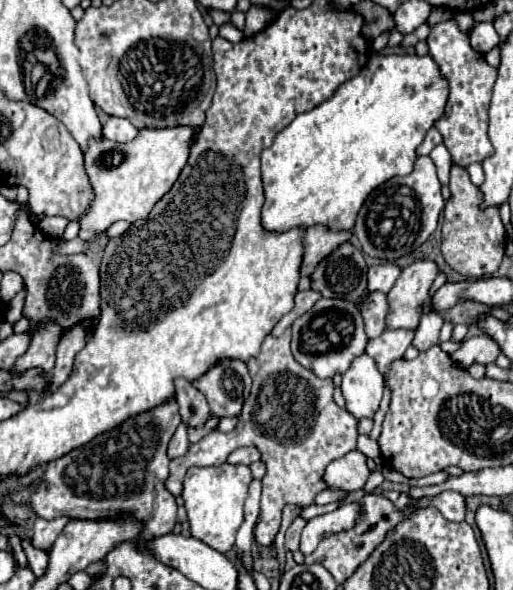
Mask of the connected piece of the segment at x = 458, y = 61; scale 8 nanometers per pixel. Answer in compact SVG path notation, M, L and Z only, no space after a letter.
M444 21L432 27L428 39L428 53L436 61L440 75L448 81L448 103L444 109L444 115L434 123L434 127L444 137L444 145L452 155L452 161L468 167L474 161L486 159L492 151L492 143L488 141L488 107L490 107L490 95L496 81L496 69L490 67L480 53L476 53L470 47L468 35L464 35L456 23Z

